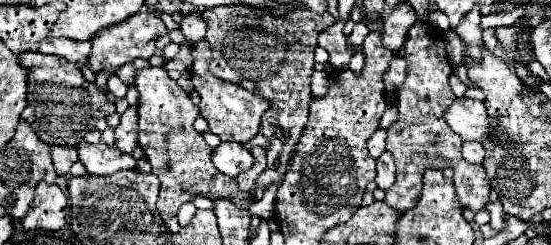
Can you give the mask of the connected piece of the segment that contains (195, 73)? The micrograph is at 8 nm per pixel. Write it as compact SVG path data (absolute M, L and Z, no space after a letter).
M202 39L200 43L196 43L192 47L192 69L190 69L190 79L194 83L194 89L200 93L200 115L208 121L208 127L212 133L216 133L222 141L238 141L244 143L248 139L252 139L258 129L260 129L260 117L262 113L270 107L268 99L258 97L252 91L246 91L244 87L230 83L230 81L222 81L214 75L210 75L210 59L212 59L212 51L206 39Z

